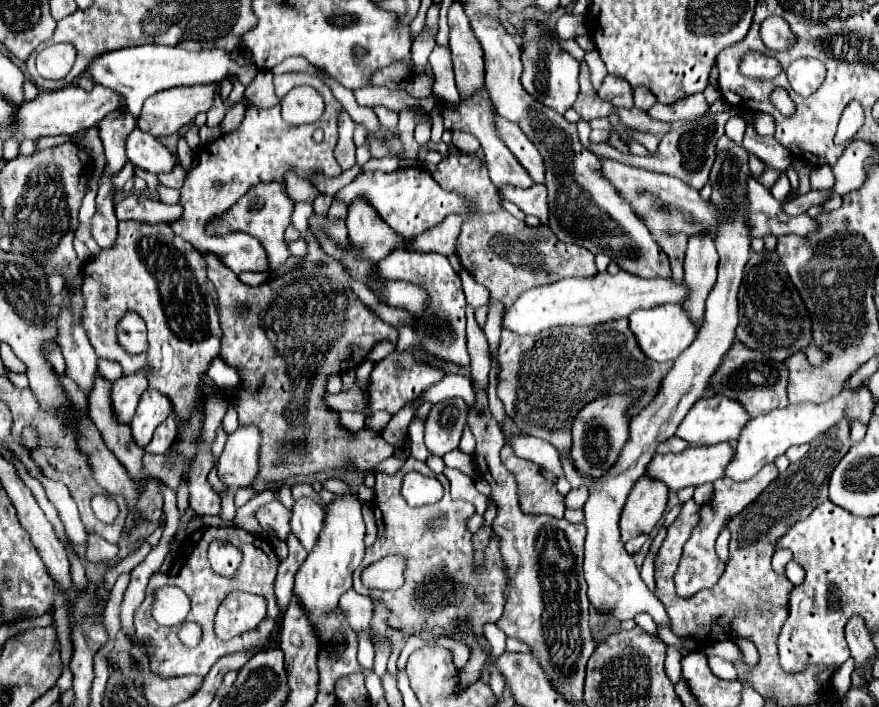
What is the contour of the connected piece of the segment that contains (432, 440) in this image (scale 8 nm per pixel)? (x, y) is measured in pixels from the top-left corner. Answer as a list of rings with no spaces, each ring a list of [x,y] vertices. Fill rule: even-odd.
[[[447,399],[431,407],[425,419],[425,445],[431,455],[443,457],[457,449],[467,411],[469,409],[463,399]]]

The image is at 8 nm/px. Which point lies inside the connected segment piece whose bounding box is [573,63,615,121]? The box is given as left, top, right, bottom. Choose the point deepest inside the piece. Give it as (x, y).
(588, 105)

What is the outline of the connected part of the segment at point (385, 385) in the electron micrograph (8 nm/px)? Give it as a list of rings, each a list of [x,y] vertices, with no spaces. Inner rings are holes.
[[[393,351],[389,357],[375,363],[375,369],[371,373],[371,385],[369,385],[369,411],[365,415],[371,415],[373,411],[379,411],[379,409],[385,409],[391,415],[395,415],[405,403],[413,401],[421,391],[441,381],[441,377],[443,373],[439,369],[417,363],[413,355],[397,355],[397,351]],[[397,365],[401,369],[397,369]]]

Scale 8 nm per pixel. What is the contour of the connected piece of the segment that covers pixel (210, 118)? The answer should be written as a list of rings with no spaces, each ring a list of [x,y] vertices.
[[[217,83],[217,93],[215,94],[215,107],[211,107],[211,111],[207,111],[207,127],[219,127],[219,123],[225,117],[225,107],[220,97],[221,83]]]

